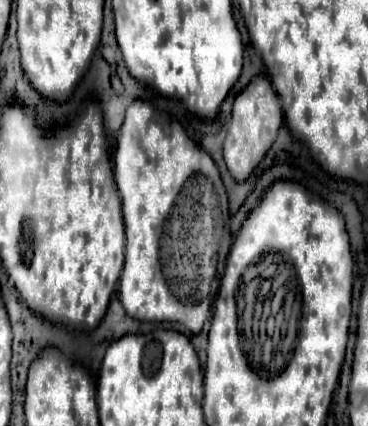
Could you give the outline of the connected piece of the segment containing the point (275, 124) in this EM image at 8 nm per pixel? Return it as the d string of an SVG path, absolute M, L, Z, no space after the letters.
M255 77L235 99L233 103L233 115L227 127L227 137L223 143L223 153L225 153L225 163L235 181L245 181L257 165L263 161L267 151L277 139L277 131L283 123L283 111L279 97L275 95L269 79L265 77Z

